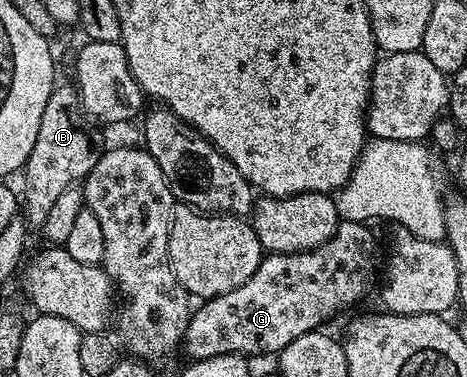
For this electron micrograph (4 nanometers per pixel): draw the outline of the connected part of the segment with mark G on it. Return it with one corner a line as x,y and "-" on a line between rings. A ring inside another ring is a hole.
338,221
333,238
314,250
304,250
294,254
270,254
262,257
259,268
247,280
247,284
239,284
239,288
231,288
231,292
223,292
223,296
206,298
201,306
192,311
189,327
185,333
183,350
196,360
207,356
223,356
224,354
273,354
280,355
291,340
299,340
312,330
321,330
328,318
344,312
353,306
369,290
373,277
378,277
377,238
369,231
370,227
363,222

